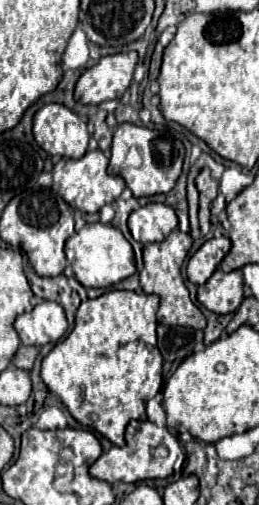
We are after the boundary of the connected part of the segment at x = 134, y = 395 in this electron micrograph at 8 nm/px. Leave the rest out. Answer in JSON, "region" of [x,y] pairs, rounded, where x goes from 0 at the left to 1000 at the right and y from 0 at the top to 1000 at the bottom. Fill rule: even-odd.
{"region":[[[429,574],[390,582],[382,590],[344,590],[313,598],[297,622],[290,622],[290,650],[274,661],[228,677],[158,717],[158,749],[174,764],[220,780],[274,824],[405,867],[421,867],[444,883],[483,883],[483,844],[506,832],[560,832],[560,800],[575,788],[591,788],[622,768],[622,721],[629,709],[606,689],[606,610],[614,590],[598,582],[544,582],[544,578],[498,578],[498,574]],[[367,816],[382,828],[359,836],[344,820]]]}

